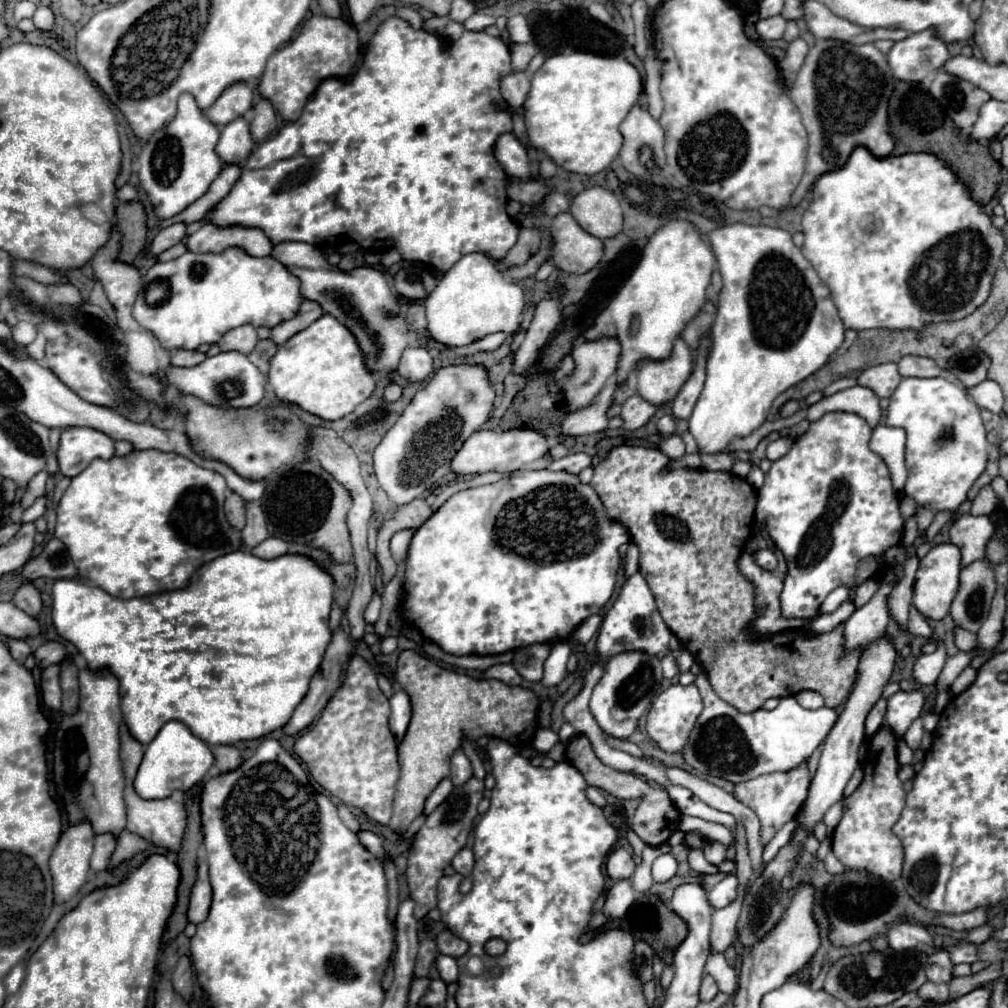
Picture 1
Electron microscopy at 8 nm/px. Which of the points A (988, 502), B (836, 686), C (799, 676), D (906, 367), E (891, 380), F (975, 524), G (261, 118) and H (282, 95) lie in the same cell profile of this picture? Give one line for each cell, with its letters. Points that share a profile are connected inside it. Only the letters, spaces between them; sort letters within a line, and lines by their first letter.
A
B C
D
E
F
G
H

